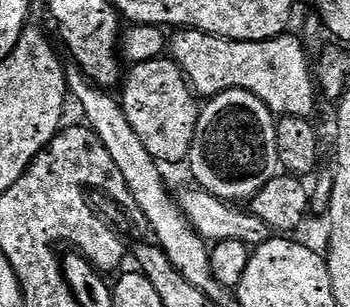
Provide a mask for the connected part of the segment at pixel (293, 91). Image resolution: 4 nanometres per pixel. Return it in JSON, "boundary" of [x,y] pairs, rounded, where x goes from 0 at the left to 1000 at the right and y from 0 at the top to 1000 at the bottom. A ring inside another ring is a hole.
{"boundary":[[[537,91],[509,94],[497,111],[506,114],[497,124],[491,114],[477,150],[480,173],[566,309],[703,293],[740,313],[740,326],[751,326],[783,375],[837,375],[869,388],[880,388],[883,368],[903,352],[906,280],[894,270],[883,176],[854,127],[834,124],[834,107],[817,104],[749,137],[674,137]]]}

